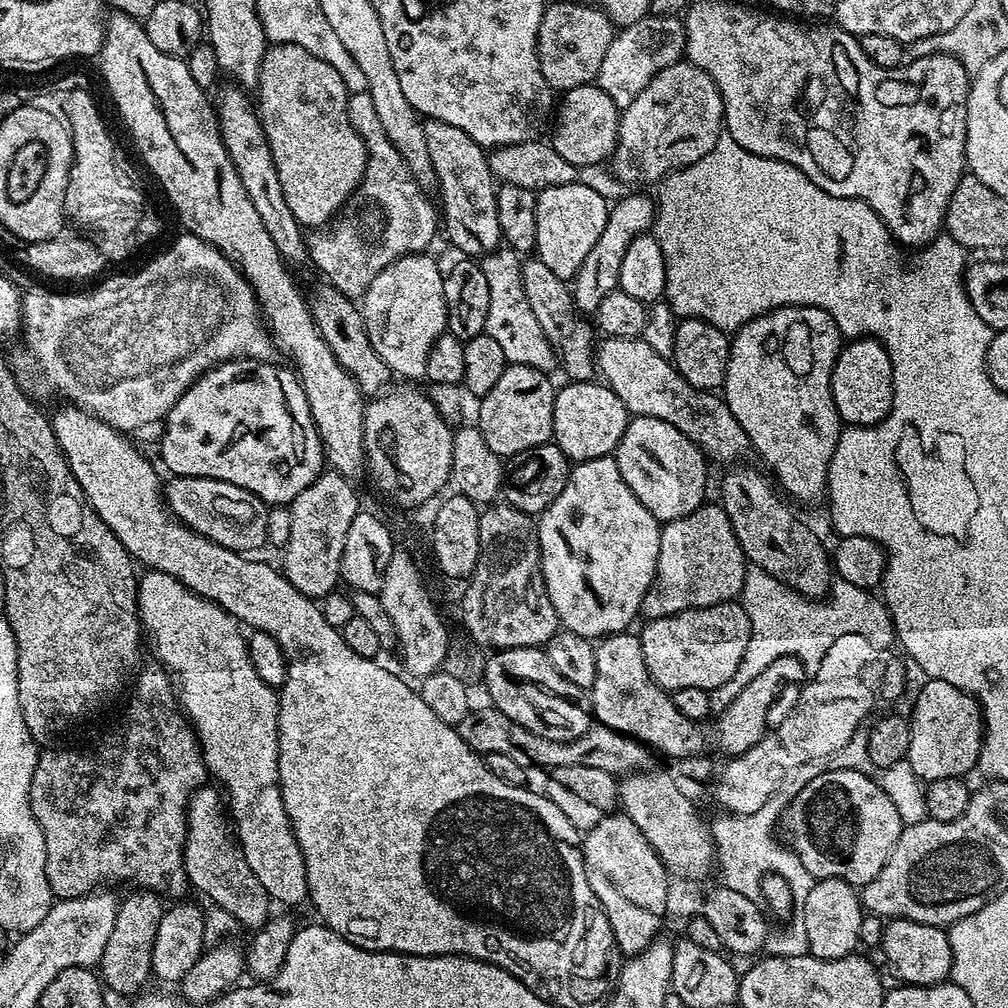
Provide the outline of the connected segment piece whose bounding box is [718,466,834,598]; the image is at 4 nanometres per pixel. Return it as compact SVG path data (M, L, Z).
M732 466L725 471L728 473L720 484L718 500L730 518L730 526L742 546L745 560L778 578L778 582L790 586L798 594L827 597L834 572L826 548L824 552L819 538L780 501L781 493L767 475L764 477L752 468L740 467L744 466Z

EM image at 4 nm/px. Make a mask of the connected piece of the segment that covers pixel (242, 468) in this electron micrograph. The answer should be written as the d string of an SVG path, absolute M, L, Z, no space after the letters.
M225 360L223 364L217 364L209 372L203 372L201 376L197 376L196 381L182 394L182 398L174 402L174 406L162 424L164 437L160 440L160 456L164 459L165 466L169 468L169 473L172 476L201 476L230 482L234 486L242 486L242 490L250 490L250 494L254 494L269 506L291 505L292 499L302 494L302 490L306 490L306 486L310 486L310 482L314 482L321 472L325 471L326 457L324 446L320 443L320 435L312 421L306 394L302 390L295 371L285 368L279 368L276 362L266 360Z

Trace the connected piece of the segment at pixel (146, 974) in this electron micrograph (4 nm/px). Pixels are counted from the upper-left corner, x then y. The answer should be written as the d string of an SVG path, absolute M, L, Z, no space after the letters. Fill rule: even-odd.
M132 890L125 900L123 897L117 903L114 930L106 942L106 950L102 950L102 958L98 965L99 975L111 991L113 988L114 991L132 998L143 989L140 987L150 980L154 934L158 934L158 922L162 922L165 910L165 905L160 904L160 900L161 897L155 892Z

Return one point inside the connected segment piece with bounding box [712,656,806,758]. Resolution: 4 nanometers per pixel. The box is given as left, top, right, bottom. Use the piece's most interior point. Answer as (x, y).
(740, 726)

